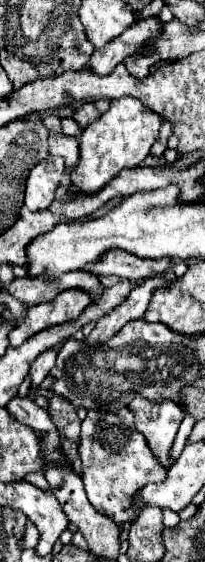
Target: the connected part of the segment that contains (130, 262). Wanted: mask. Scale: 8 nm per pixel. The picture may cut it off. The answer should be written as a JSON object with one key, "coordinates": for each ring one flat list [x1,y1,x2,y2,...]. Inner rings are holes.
{"coordinates":[[109,250,101,254,101,258,93,266,85,266,85,272,89,274,115,274,123,280,145,280,149,276,163,274,171,266,169,258,161,260,147,260,147,258,137,258,133,254,125,254,125,250]]}

